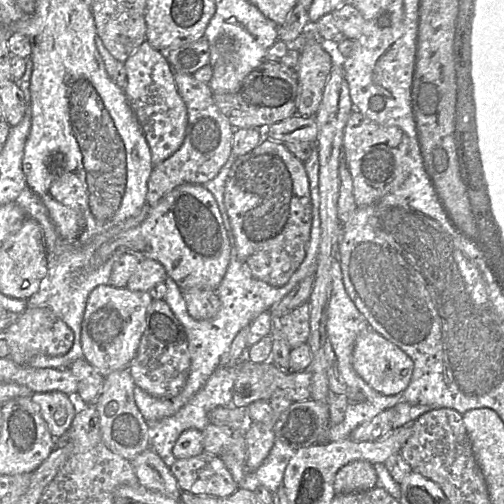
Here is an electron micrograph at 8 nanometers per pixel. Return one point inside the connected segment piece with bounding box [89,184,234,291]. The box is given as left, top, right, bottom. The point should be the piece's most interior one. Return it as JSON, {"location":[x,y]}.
{"location":[184,231]}

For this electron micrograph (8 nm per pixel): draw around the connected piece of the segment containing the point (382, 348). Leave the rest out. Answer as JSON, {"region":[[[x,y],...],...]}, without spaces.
{"region":[[[372,328],[358,336],[352,353],[352,365],[370,387],[386,396],[400,395],[408,387],[414,369],[408,354]]]}

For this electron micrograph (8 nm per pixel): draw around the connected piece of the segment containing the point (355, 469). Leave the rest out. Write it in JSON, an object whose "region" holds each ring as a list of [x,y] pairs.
{"region":[[[353,461],[343,466],[336,474],[336,494],[368,491],[376,486],[377,473],[374,465],[367,461]]]}

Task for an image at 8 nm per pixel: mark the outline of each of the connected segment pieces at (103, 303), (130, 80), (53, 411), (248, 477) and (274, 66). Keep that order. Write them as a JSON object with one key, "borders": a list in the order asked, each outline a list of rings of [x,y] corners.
{"borders":[[[[111,284],[99,285],[90,293],[81,324],[81,346],[84,359],[95,367],[104,377],[116,370],[129,368],[135,357],[141,336],[145,329],[147,310],[153,298],[147,291],[132,291]]],[[[145,40],[124,62],[124,66],[127,84],[123,91],[148,142],[154,167],[182,145],[187,127],[187,108],[178,93],[174,72],[165,52],[155,49]]],[[[58,391],[33,393],[31,399],[39,407],[40,414],[54,438],[63,436],[70,429],[80,410],[76,401],[73,402],[67,394]]],[[[275,440],[274,446],[262,463],[262,465],[253,472],[246,471],[240,487],[253,491],[264,486],[271,493],[277,491],[283,486],[283,477],[285,469],[293,457],[295,451],[282,440]]],[[[262,62],[243,80],[237,91],[213,93],[213,99],[229,123],[236,128],[266,128],[297,113],[298,80],[295,69],[280,63]]]]}

